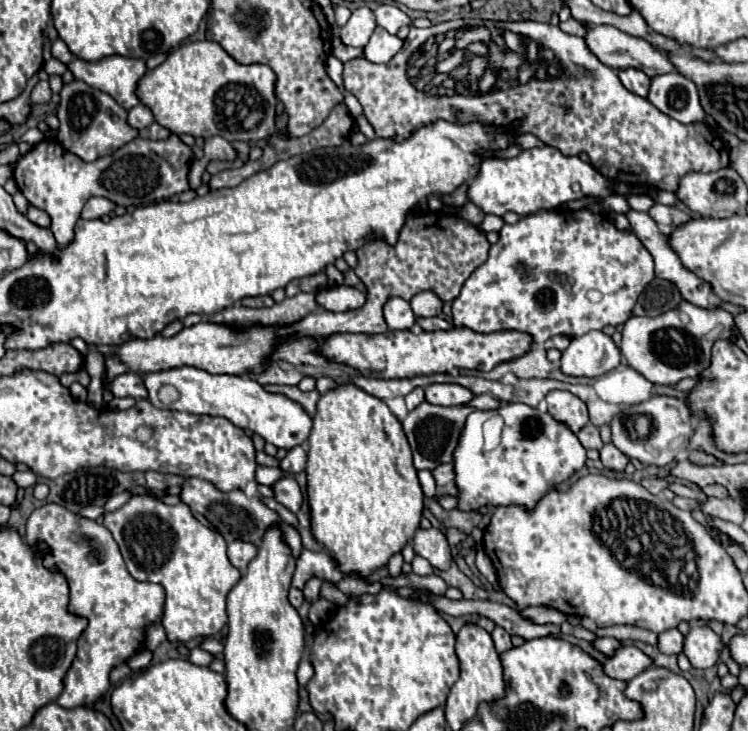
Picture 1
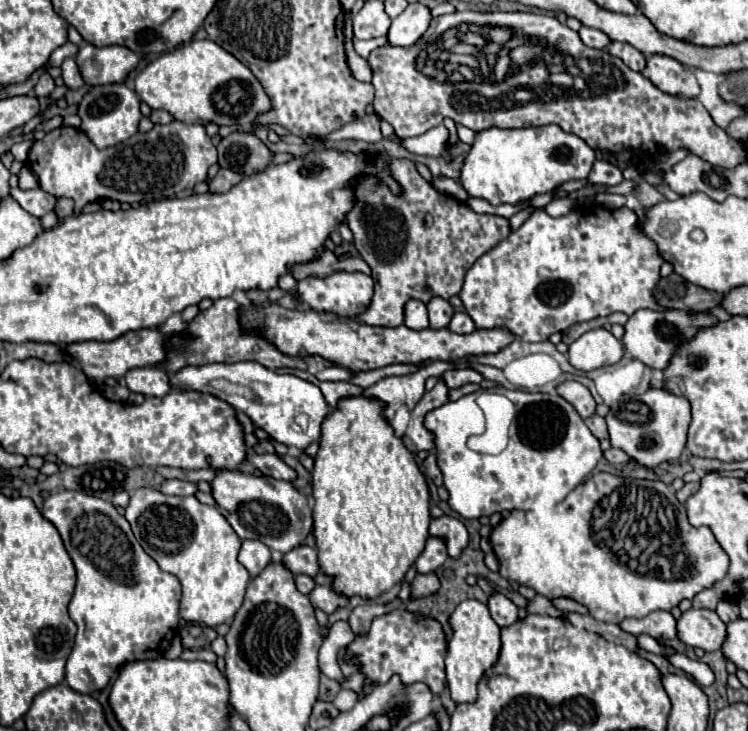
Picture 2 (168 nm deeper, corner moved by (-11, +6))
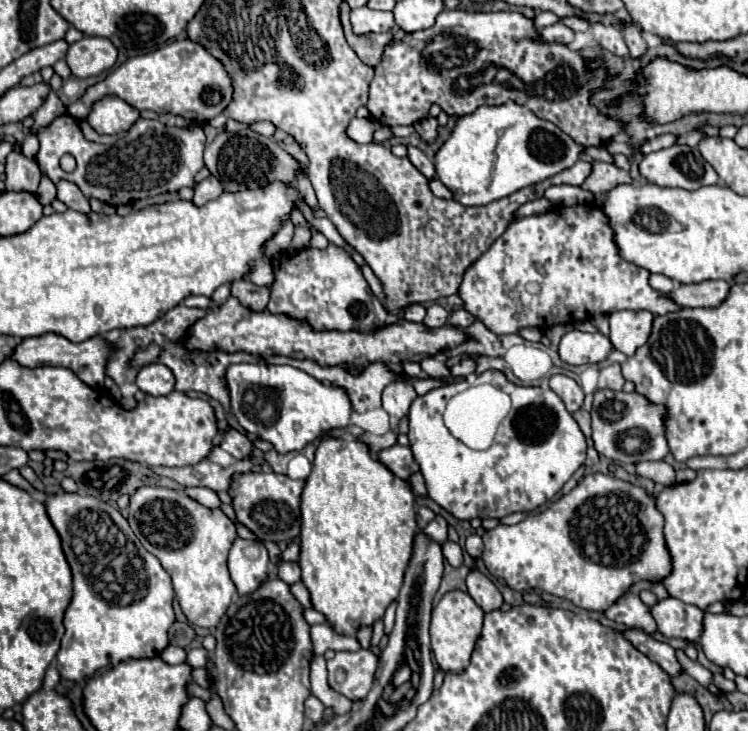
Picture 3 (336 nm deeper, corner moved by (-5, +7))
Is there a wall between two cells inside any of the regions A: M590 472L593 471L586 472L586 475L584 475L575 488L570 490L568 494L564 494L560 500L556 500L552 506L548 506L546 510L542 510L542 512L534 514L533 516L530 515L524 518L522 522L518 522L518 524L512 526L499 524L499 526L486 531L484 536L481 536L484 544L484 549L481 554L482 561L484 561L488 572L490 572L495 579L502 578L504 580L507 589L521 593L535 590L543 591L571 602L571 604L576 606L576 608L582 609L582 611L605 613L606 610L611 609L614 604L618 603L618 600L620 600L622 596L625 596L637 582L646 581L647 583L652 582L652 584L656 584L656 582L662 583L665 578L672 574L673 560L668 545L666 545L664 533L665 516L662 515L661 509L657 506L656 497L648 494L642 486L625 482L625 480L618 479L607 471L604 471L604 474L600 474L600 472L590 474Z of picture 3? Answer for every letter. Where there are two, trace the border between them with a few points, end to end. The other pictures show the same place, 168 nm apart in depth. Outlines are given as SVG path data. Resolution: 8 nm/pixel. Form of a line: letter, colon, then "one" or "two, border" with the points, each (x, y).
A: one

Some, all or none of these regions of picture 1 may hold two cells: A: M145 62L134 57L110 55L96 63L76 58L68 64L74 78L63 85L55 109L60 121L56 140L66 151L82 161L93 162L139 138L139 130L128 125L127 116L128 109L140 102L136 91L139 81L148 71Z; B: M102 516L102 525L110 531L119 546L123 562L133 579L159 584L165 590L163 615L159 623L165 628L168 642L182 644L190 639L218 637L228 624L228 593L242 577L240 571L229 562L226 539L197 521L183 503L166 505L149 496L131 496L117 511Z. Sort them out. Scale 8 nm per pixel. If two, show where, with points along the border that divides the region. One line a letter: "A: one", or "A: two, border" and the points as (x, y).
A: two, border (74, 78), (78, 78), (90, 86), (106, 92), (127, 109)
B: one

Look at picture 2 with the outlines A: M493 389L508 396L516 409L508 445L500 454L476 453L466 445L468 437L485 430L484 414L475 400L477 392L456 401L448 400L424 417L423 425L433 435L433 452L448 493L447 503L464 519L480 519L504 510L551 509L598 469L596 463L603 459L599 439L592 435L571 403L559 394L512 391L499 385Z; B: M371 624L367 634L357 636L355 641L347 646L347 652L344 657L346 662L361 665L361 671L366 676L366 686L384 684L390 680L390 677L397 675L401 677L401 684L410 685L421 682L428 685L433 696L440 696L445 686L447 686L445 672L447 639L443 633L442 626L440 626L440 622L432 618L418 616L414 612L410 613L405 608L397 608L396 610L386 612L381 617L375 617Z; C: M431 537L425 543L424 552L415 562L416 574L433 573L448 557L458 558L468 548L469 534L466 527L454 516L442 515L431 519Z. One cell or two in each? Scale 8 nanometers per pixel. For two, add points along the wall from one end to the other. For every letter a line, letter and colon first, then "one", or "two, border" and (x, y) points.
A: one
B: one
C: two, border (431, 536), (439, 536), (445, 540), (446, 550), (449, 555)

